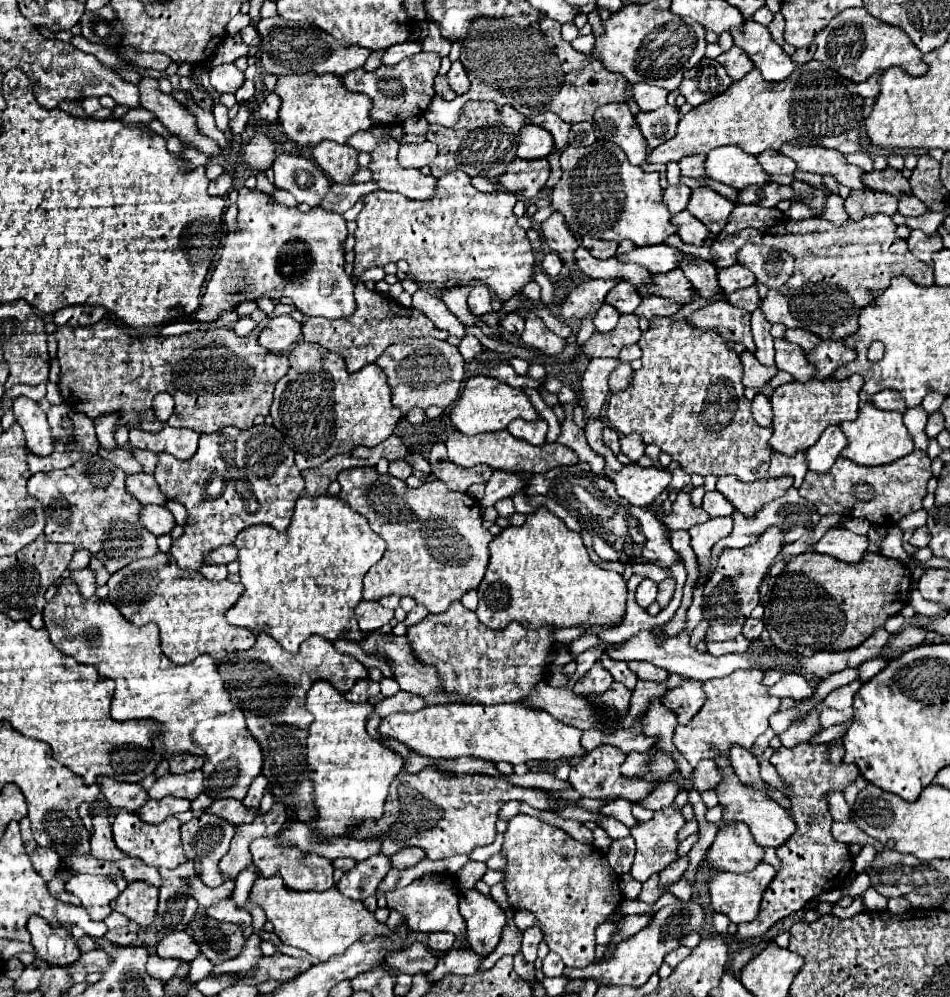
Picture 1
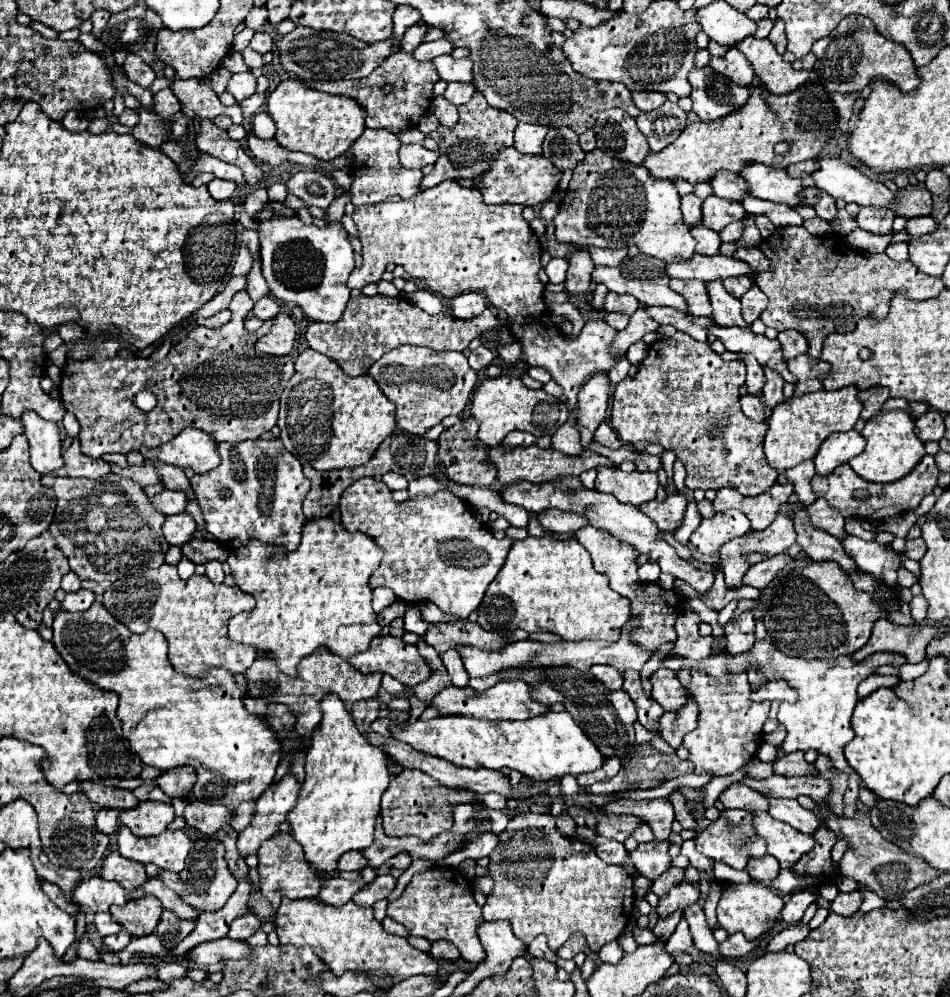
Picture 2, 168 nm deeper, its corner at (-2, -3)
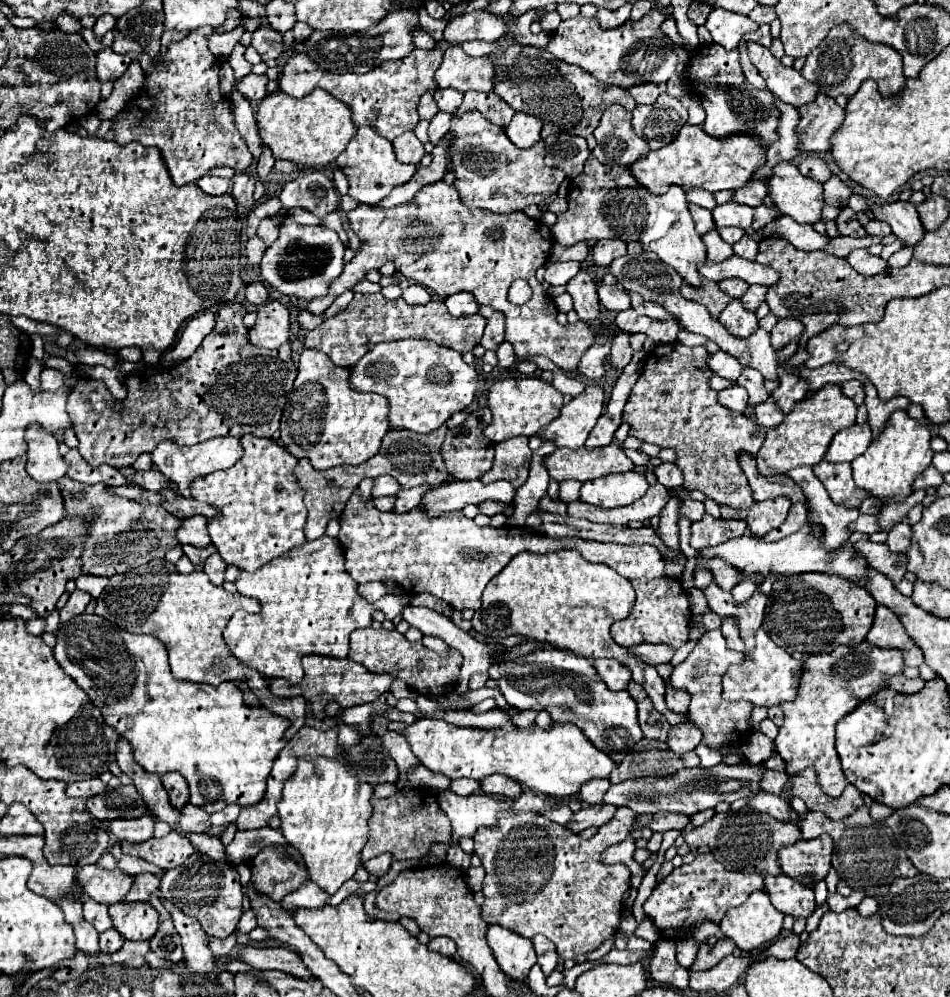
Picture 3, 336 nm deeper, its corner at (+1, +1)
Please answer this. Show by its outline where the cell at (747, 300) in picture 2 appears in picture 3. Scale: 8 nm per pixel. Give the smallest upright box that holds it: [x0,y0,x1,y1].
[742,285,766,311]

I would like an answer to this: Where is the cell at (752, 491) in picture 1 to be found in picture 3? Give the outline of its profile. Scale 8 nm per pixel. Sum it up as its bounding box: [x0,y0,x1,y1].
[722,497,790,535]

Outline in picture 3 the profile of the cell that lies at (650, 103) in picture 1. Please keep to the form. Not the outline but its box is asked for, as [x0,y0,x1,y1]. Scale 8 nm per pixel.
[628,83,660,103]

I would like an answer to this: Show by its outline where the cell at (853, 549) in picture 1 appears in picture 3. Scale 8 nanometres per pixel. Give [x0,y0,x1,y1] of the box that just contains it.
[856,539,906,583]

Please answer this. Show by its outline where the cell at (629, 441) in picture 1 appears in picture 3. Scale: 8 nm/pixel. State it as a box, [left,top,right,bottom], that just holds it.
[654,463,684,491]

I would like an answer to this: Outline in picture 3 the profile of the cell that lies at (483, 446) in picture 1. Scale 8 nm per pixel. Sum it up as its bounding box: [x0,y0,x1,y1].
[544,443,634,483]

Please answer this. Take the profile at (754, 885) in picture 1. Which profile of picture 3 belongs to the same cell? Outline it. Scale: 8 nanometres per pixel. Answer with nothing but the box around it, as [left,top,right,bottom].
[720,891,784,953]

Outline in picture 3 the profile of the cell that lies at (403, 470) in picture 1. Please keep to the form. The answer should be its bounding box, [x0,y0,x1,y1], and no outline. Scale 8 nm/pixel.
[372,475,400,497]

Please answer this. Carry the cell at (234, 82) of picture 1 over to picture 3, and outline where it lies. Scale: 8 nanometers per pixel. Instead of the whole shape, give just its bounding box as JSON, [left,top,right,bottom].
[238,75,268,101]

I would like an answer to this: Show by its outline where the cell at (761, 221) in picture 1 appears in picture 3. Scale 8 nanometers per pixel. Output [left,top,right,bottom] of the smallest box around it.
[718,227,746,245]

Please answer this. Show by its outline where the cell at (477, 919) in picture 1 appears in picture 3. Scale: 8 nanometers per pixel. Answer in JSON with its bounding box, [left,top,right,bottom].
[486,925,536,979]

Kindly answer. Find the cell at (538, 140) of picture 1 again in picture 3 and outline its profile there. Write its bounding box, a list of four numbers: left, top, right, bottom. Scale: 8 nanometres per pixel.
[506,113,542,149]

